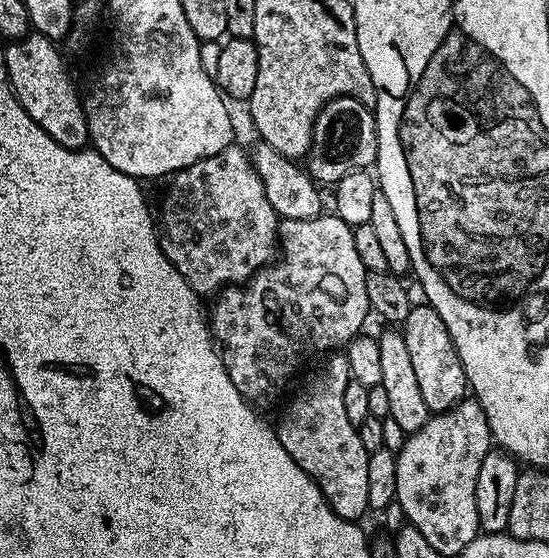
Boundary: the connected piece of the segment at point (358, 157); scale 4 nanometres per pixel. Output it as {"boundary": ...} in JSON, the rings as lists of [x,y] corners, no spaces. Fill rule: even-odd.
{"boundary":[[[335,96],[319,109],[319,114],[310,127],[305,169],[316,183],[334,184],[349,172],[374,167],[378,151],[379,141],[372,107],[361,104],[355,98]]]}

